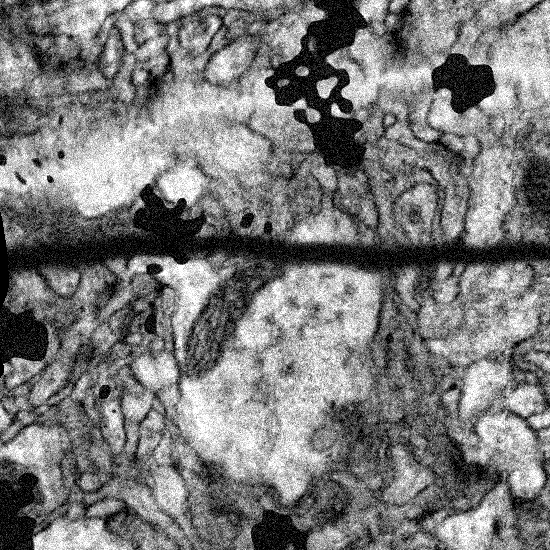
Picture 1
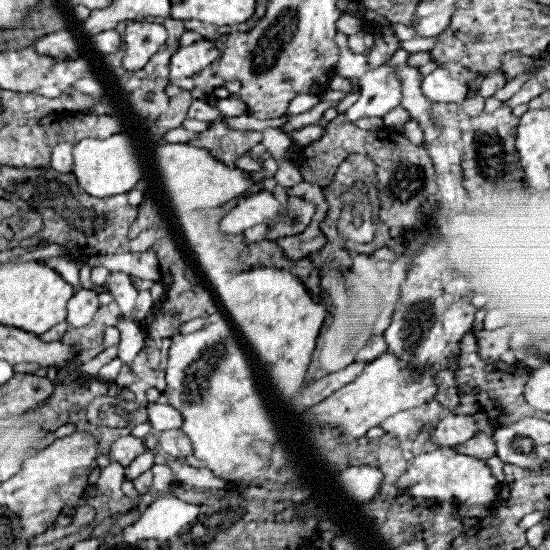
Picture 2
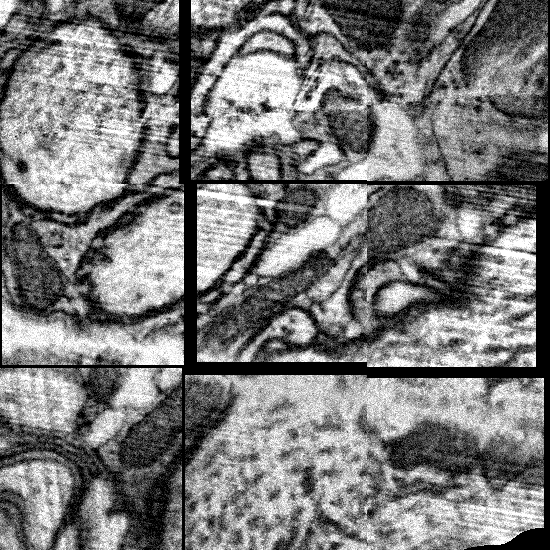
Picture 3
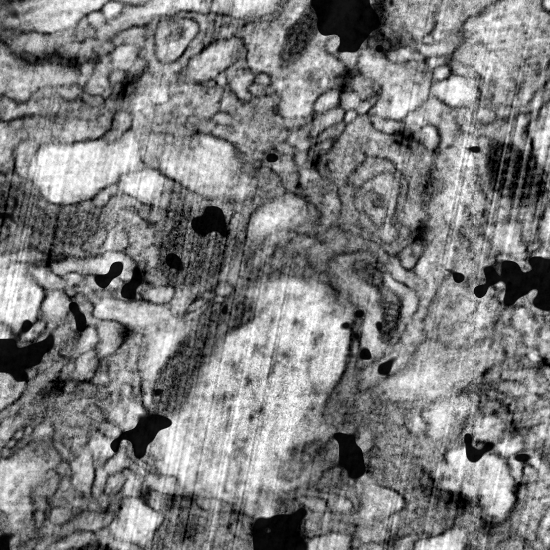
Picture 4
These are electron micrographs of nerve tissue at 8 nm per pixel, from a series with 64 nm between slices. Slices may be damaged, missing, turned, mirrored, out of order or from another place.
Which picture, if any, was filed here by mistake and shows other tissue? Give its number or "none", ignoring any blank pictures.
3

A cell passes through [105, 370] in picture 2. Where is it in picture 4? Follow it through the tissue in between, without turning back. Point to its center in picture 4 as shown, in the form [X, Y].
[86, 366]

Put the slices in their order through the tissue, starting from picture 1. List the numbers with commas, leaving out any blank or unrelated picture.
1, 4, 2

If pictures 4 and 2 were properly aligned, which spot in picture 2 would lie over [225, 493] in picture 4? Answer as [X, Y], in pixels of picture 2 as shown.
[269, 481]

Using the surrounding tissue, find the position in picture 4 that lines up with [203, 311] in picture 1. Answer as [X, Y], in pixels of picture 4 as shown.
[169, 358]

